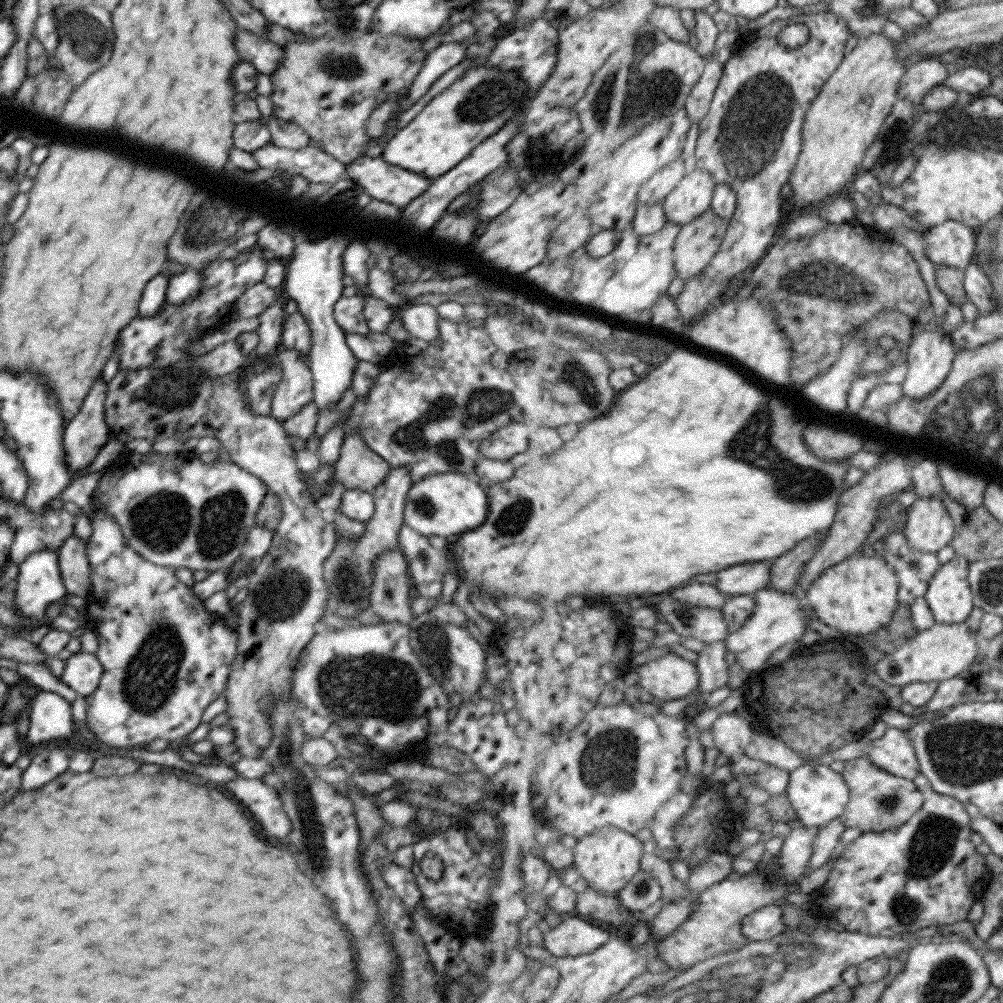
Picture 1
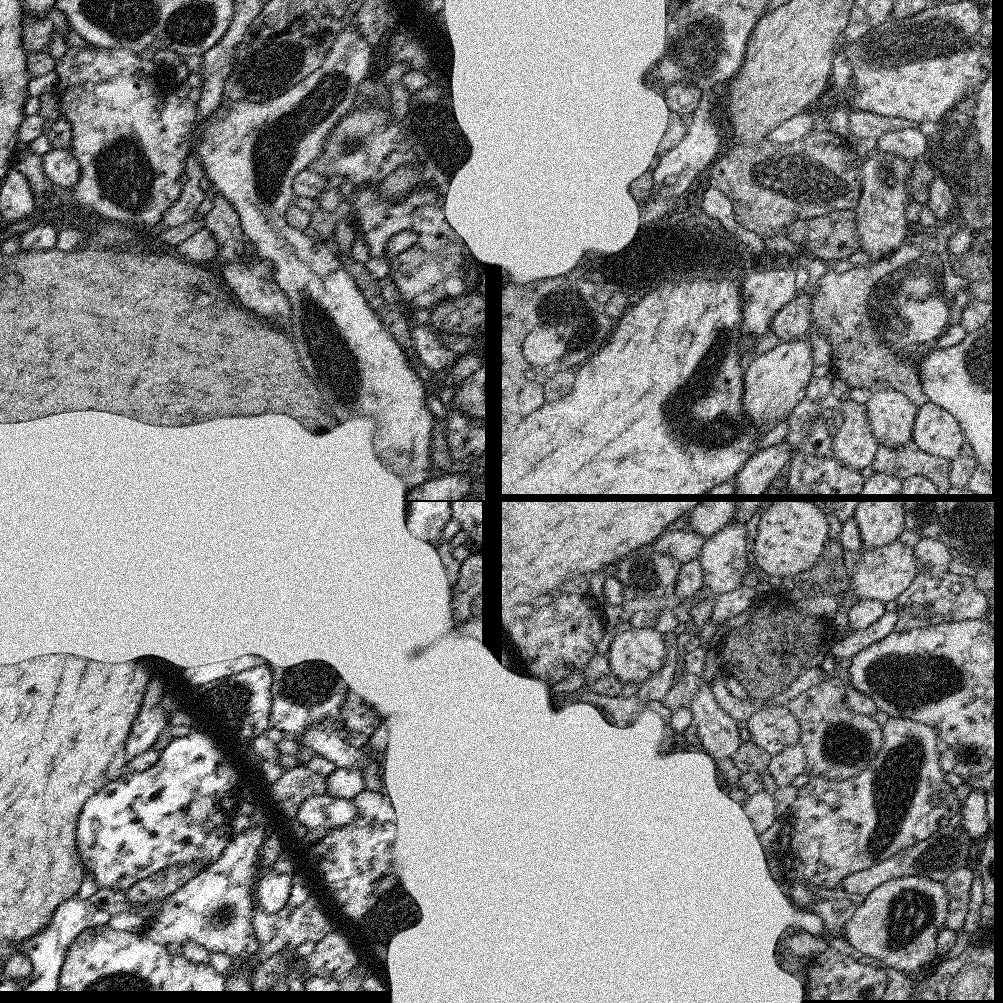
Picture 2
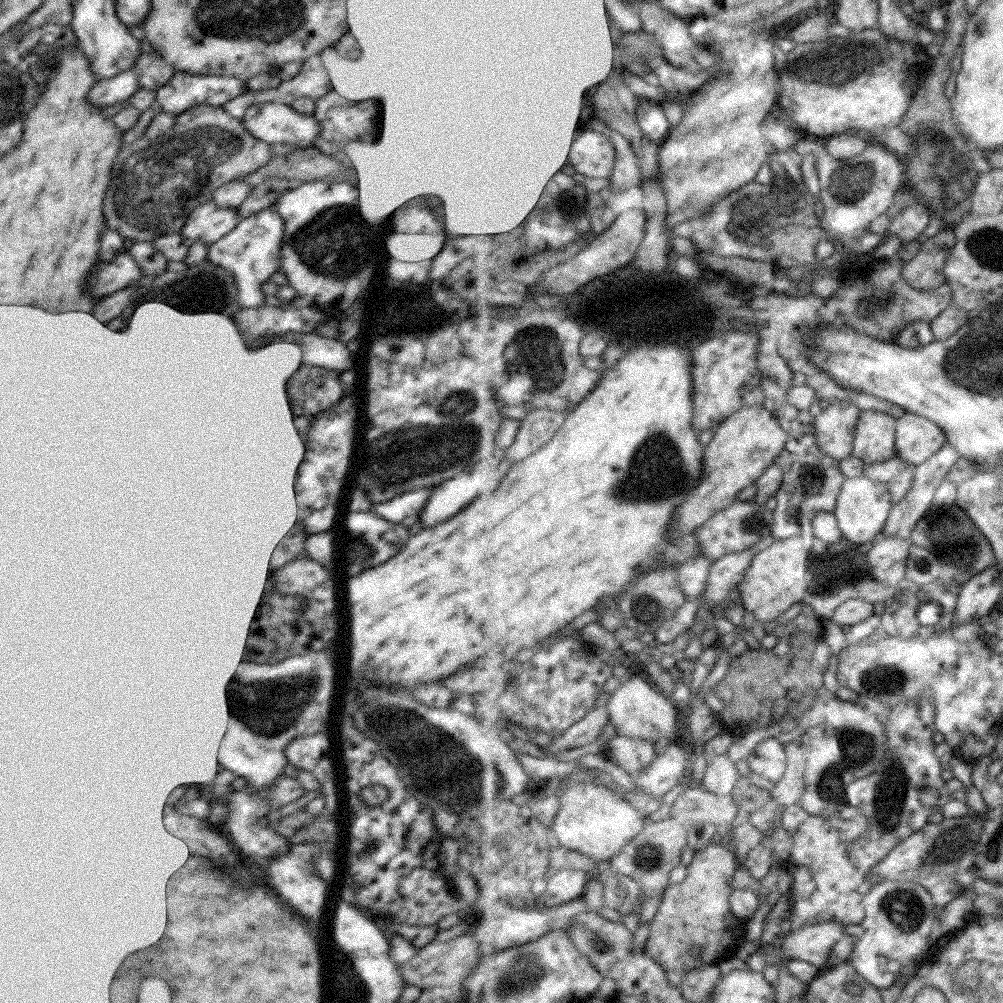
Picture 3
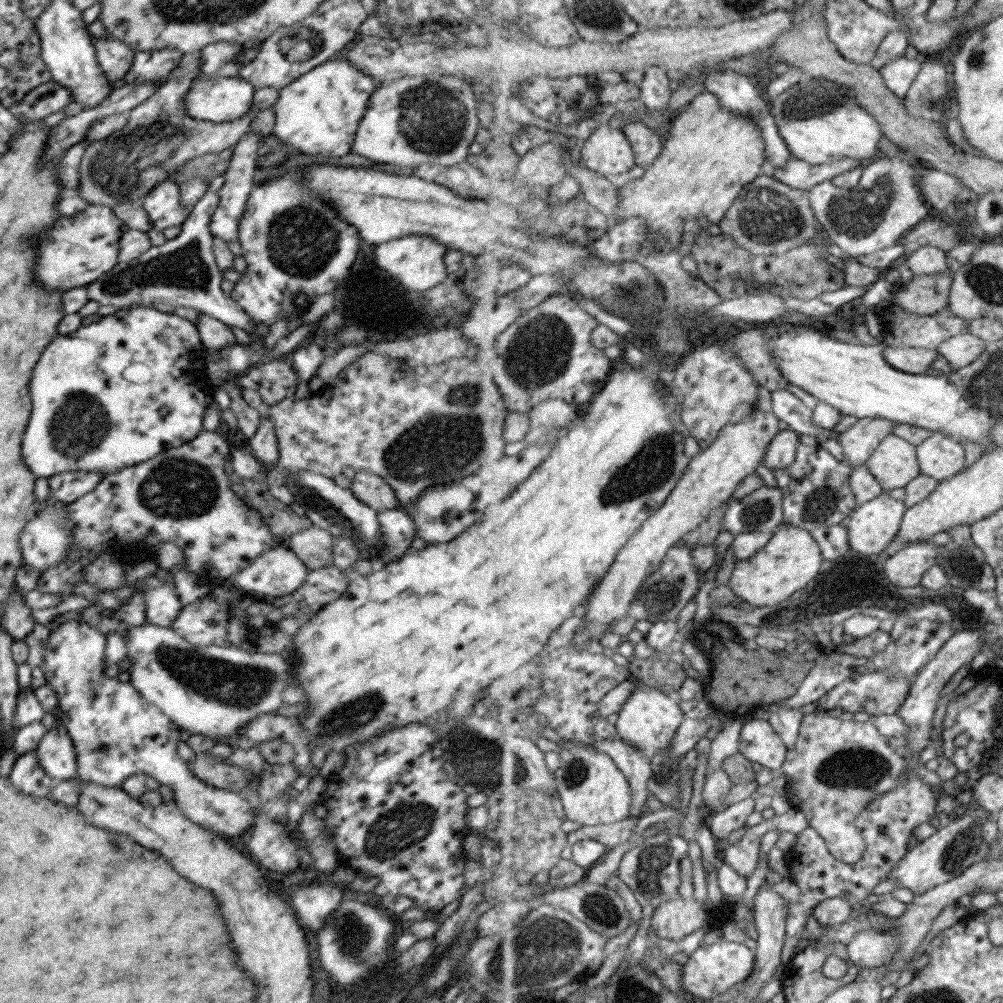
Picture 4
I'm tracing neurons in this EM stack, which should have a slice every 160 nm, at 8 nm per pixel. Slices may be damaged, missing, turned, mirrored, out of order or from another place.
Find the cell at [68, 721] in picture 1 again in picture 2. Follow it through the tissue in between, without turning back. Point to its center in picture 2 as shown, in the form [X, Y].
[14, 200]

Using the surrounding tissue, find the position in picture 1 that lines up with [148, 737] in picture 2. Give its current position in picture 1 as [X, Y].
[175, 261]

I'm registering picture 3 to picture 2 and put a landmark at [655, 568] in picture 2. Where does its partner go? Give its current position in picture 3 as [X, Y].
[639, 608]

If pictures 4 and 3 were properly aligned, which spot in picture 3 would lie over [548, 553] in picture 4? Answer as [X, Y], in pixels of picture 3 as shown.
[544, 552]

